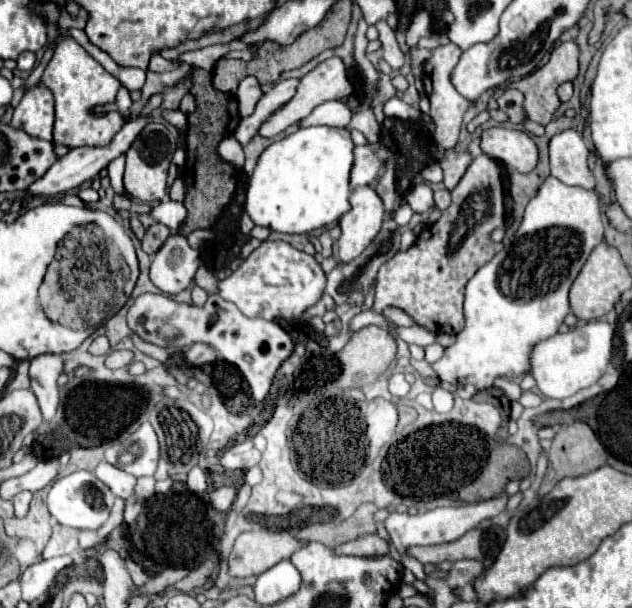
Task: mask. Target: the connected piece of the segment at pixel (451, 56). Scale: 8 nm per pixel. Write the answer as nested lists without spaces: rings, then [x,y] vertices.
[[[448,43],[444,47],[438,47],[432,51],[434,55],[424,63],[424,73],[422,73],[422,79],[424,79],[424,89],[426,89],[426,95],[430,99],[430,117],[432,121],[436,123],[436,131],[434,131],[434,139],[436,143],[442,147],[442,149],[454,149],[456,141],[458,141],[458,133],[460,133],[460,125],[462,125],[462,117],[464,113],[468,111],[470,107],[470,101],[456,93],[456,87],[452,85],[452,69],[456,69],[458,61],[460,61],[460,55],[462,55],[462,49],[454,43]]]

